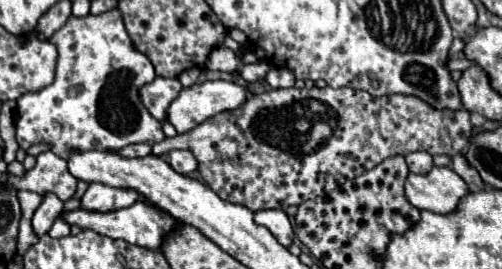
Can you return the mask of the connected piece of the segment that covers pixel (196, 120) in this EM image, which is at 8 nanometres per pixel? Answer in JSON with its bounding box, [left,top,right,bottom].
[168,81,246,133]

